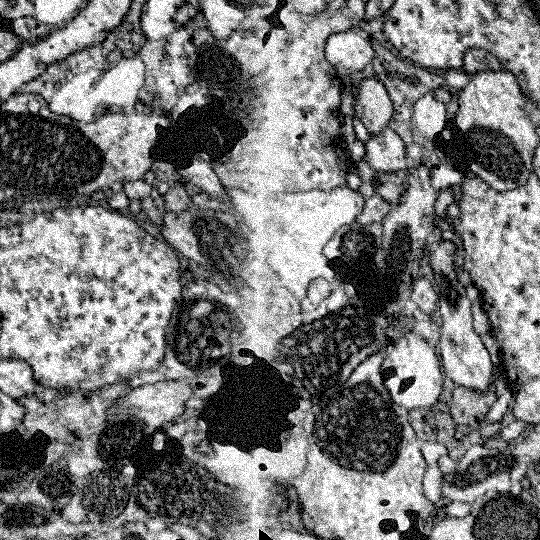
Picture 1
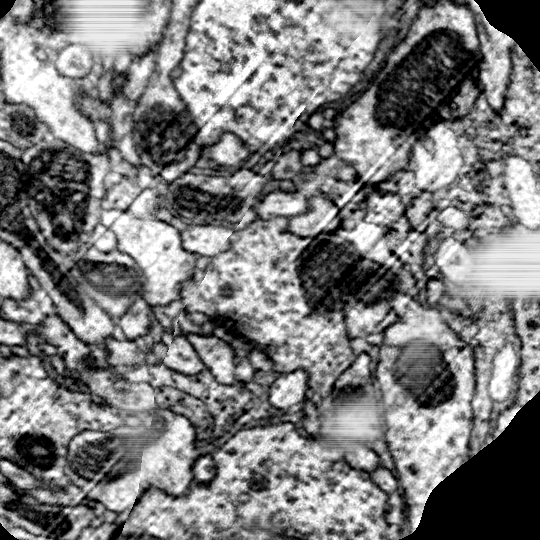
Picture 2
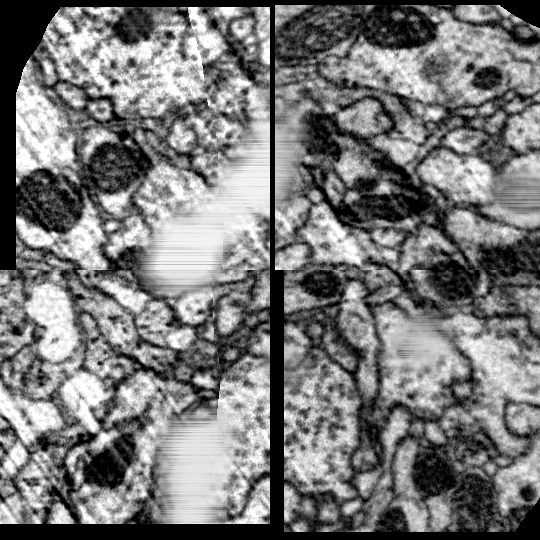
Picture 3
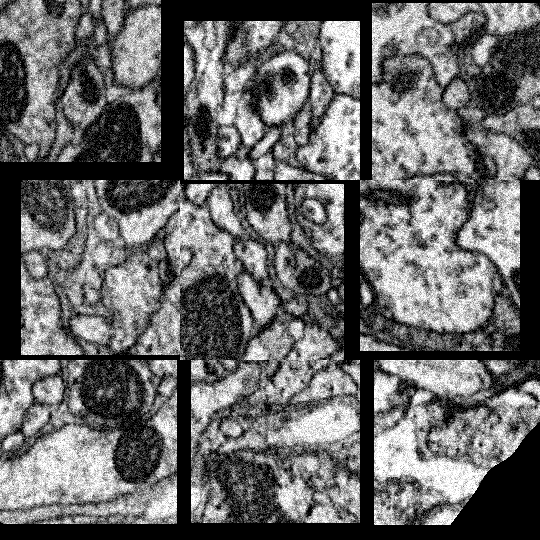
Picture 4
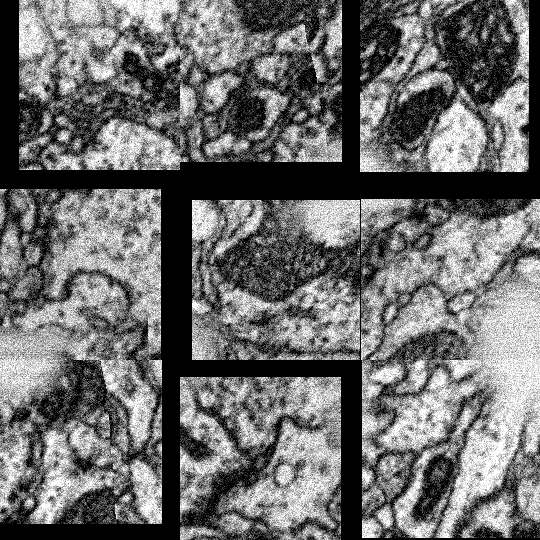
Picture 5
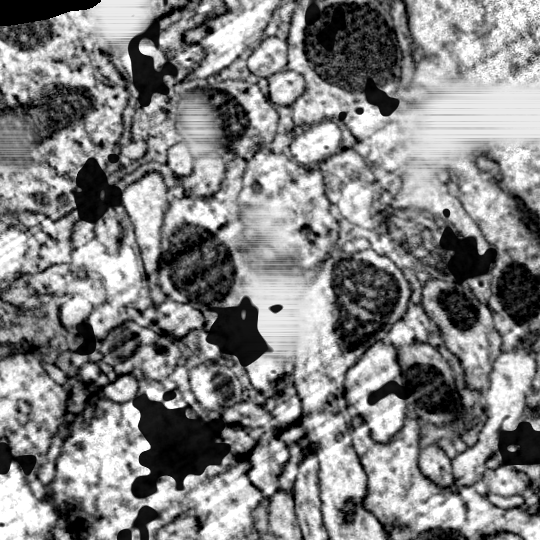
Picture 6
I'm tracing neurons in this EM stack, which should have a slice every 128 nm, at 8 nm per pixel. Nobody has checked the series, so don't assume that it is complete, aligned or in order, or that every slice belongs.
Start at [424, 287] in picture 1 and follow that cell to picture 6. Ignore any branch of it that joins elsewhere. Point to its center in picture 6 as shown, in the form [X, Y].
[434, 464]

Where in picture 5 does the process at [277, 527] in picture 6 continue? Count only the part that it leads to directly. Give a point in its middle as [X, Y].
[4, 265]

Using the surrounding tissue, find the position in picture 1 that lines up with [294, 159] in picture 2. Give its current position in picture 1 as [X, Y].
[171, 211]

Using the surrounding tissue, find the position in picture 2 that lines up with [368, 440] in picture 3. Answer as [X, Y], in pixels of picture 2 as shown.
[179, 36]

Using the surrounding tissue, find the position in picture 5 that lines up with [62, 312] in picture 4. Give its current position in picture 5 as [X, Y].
[512, 270]

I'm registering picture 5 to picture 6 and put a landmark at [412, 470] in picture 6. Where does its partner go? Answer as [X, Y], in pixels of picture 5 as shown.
[434, 396]

